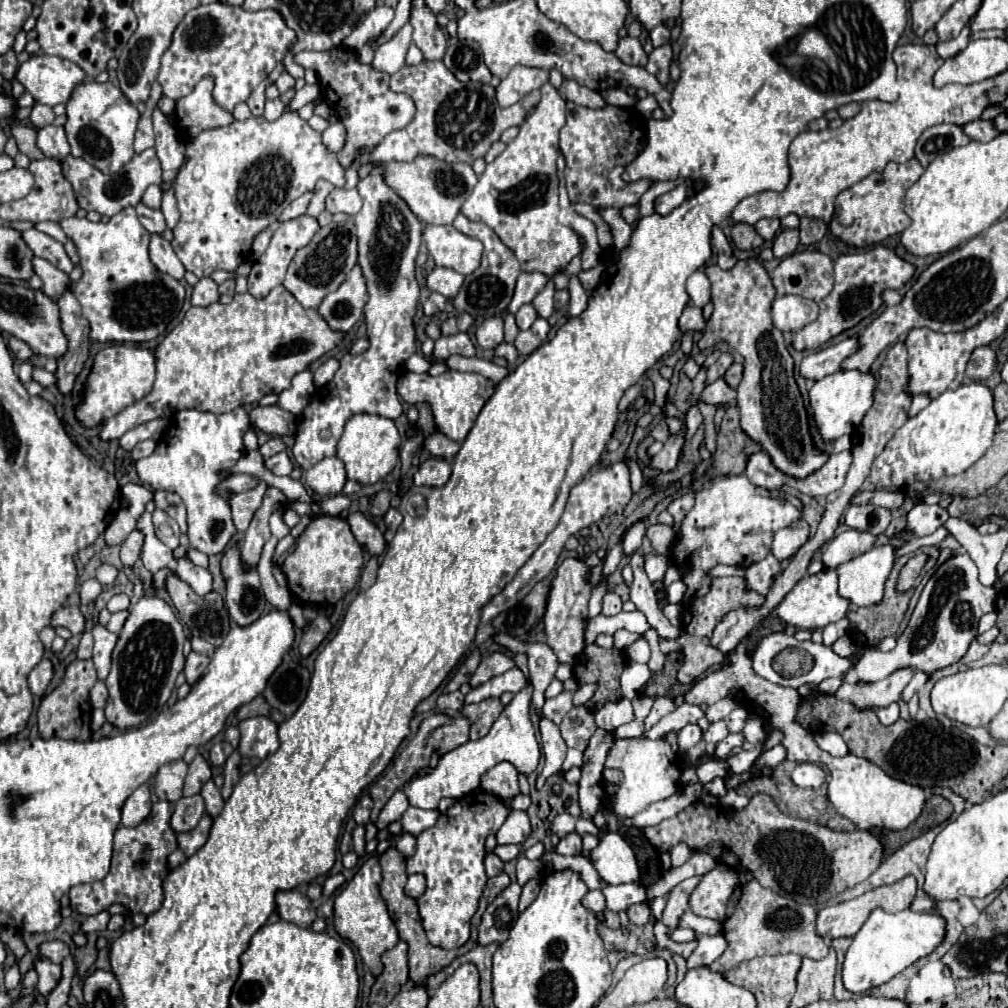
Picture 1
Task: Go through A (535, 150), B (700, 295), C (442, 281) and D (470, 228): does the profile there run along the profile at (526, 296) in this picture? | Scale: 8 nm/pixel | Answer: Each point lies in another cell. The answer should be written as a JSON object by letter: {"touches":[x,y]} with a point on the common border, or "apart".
{"A":{"touches":[537,271]},"B":"apart","C":"apart","D":{"touches":[513,291]}}

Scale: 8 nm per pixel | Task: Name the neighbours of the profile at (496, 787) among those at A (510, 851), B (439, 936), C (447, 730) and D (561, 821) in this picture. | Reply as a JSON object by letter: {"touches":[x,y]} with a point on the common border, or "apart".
{"A":"apart","B":{"touches":[492,793]},"C":"apart","D":"apart"}

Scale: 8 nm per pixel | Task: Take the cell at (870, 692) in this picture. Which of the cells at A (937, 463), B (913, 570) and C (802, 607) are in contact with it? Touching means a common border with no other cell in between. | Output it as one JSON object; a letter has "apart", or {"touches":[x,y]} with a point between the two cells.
{"A":"apart","B":"apart","C":"apart"}

